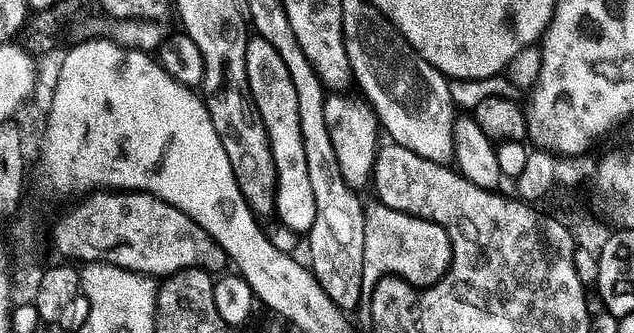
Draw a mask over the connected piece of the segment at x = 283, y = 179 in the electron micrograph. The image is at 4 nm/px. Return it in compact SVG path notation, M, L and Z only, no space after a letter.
M259 38L249 39L246 50L246 74L250 78L250 90L260 115L260 121L266 126L266 134L270 138L270 146L274 154L277 170L276 213L281 222L292 232L308 234L315 222L315 200L313 187L310 186L309 167L306 166L306 146L302 142L302 122L298 116L298 90L290 78L290 70L286 70L286 62L282 62L282 54L270 46L270 42Z

